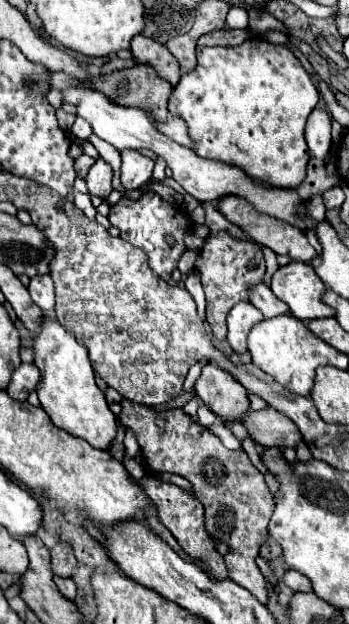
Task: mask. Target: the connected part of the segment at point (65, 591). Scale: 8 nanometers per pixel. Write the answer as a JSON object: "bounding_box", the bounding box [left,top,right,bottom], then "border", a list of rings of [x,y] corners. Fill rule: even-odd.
{"bounding_box":[54,575,76,599],"border":[[[54,575],[54,583],[58,585],[58,589],[60,589],[60,593],[62,593],[64,597],[68,597],[68,599],[74,599],[74,597],[76,597],[76,585],[74,585],[74,581],[72,581],[70,577],[64,579],[64,577]]]}

